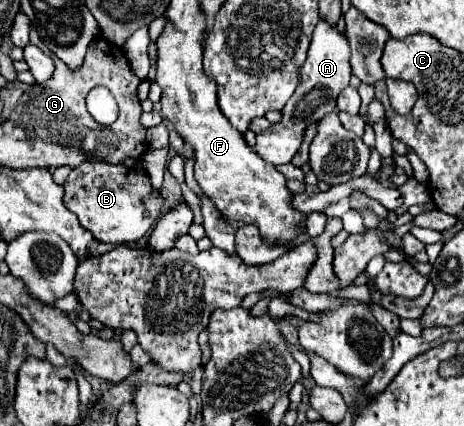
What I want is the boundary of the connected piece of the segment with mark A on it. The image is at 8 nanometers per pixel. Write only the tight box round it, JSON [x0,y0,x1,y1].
[255,17,351,165]

